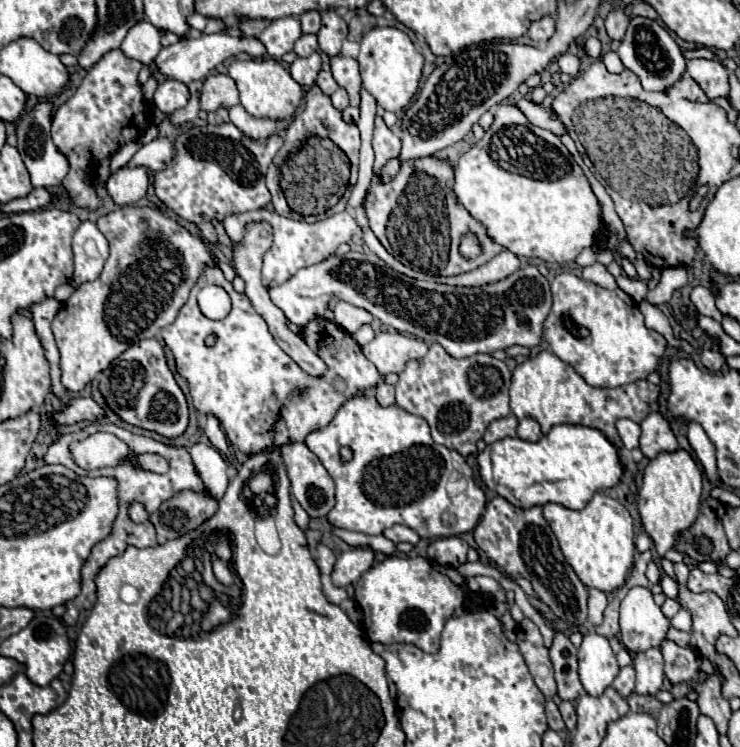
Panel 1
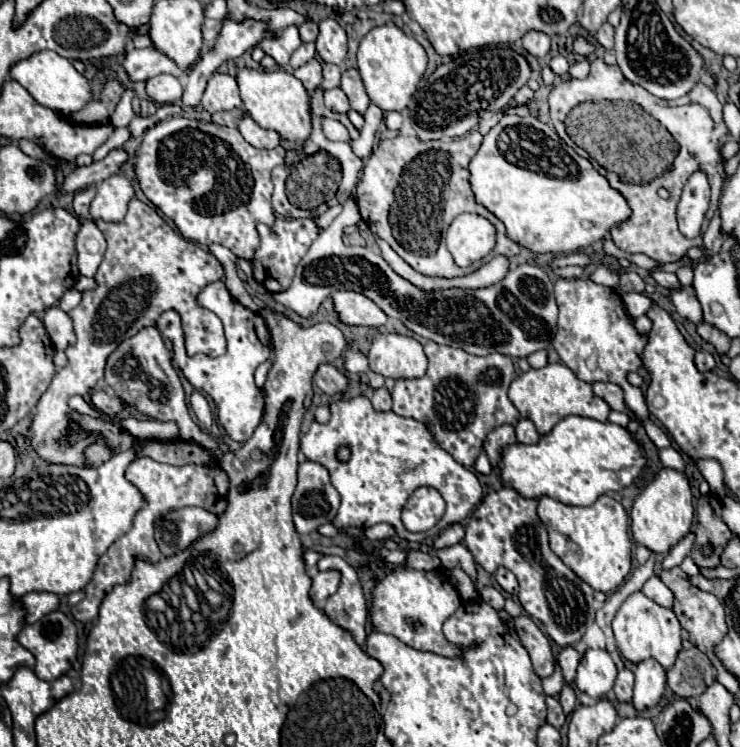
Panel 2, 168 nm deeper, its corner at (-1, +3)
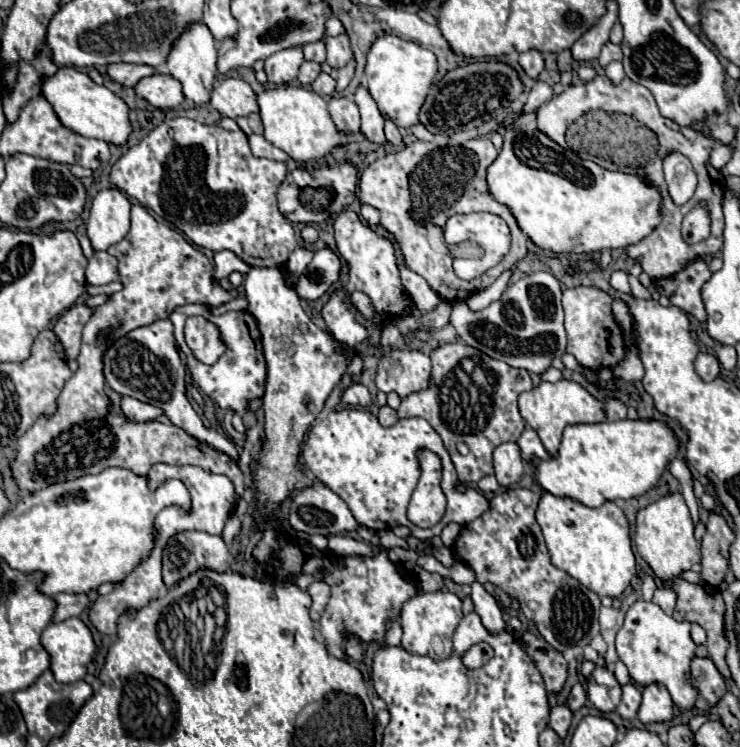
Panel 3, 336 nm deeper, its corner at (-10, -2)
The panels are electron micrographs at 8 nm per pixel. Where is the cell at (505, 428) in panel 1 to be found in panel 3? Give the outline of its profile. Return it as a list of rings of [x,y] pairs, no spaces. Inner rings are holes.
[[[504,442],[494,450],[494,474],[500,486],[510,486],[520,480],[524,472],[524,460],[516,442]]]

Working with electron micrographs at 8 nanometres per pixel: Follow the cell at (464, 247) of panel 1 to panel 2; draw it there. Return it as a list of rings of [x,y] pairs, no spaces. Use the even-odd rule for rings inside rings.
[[[461,213],[451,221],[445,243],[453,261],[459,267],[469,267],[493,251],[495,227],[481,215]]]

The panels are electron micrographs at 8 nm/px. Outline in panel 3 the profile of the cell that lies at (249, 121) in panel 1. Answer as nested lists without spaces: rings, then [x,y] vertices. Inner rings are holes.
[[[250,134],[248,136],[248,142],[250,142],[250,148],[252,148],[252,154],[254,156],[260,156],[260,158],[270,158],[270,160],[280,160],[280,162],[286,162],[288,160],[288,154],[280,148],[276,148],[274,144],[270,144],[264,136],[260,134]]]

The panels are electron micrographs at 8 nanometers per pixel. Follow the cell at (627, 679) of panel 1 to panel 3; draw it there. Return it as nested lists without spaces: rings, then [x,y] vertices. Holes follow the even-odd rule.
[[[630,682],[630,684],[622,686],[622,700],[620,700],[616,712],[622,718],[628,718],[628,720],[636,718],[636,712],[640,708],[640,698],[642,698],[642,692],[640,692],[640,688],[636,684]]]

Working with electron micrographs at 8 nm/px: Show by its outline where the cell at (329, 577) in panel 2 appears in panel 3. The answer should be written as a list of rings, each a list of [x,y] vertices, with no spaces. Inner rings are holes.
[[[312,582],[308,586],[308,592],[312,596],[312,608],[310,608],[310,616],[312,620],[320,620],[320,616],[324,614],[324,608],[330,600],[330,586],[326,582]]]

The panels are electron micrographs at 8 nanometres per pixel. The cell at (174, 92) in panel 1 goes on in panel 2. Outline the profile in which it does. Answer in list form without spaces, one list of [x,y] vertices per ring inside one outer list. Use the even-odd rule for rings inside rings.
[[[157,75],[147,81],[145,91],[155,103],[179,103],[183,87],[173,75]]]

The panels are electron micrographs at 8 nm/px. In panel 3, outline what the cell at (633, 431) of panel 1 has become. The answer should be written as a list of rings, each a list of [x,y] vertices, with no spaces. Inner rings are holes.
[[[608,400],[606,402],[606,414],[608,414],[608,420],[624,420],[626,418],[626,406],[620,400]]]

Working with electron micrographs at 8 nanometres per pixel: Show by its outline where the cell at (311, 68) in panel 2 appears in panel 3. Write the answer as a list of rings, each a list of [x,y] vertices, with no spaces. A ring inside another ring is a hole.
[[[320,72],[320,76],[312,82],[312,90],[314,90],[316,94],[320,94],[322,98],[332,96],[332,94],[334,94],[334,88],[336,88],[336,82],[334,82],[334,78],[332,78],[330,74],[326,74],[326,72]]]

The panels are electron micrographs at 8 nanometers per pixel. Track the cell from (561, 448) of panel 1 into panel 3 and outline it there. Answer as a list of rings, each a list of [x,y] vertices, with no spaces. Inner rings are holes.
[[[618,420],[566,426],[558,456],[550,456],[548,460],[534,458],[530,464],[534,468],[534,484],[544,492],[596,508],[608,500],[630,500],[642,496],[658,482],[676,452],[678,442],[672,430],[662,422]]]

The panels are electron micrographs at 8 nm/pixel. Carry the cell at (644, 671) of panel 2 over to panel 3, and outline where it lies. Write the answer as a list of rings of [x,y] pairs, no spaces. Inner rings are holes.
[[[652,682],[642,688],[642,704],[638,710],[638,718],[642,724],[650,722],[666,722],[674,714],[672,696],[668,694],[664,684]]]

